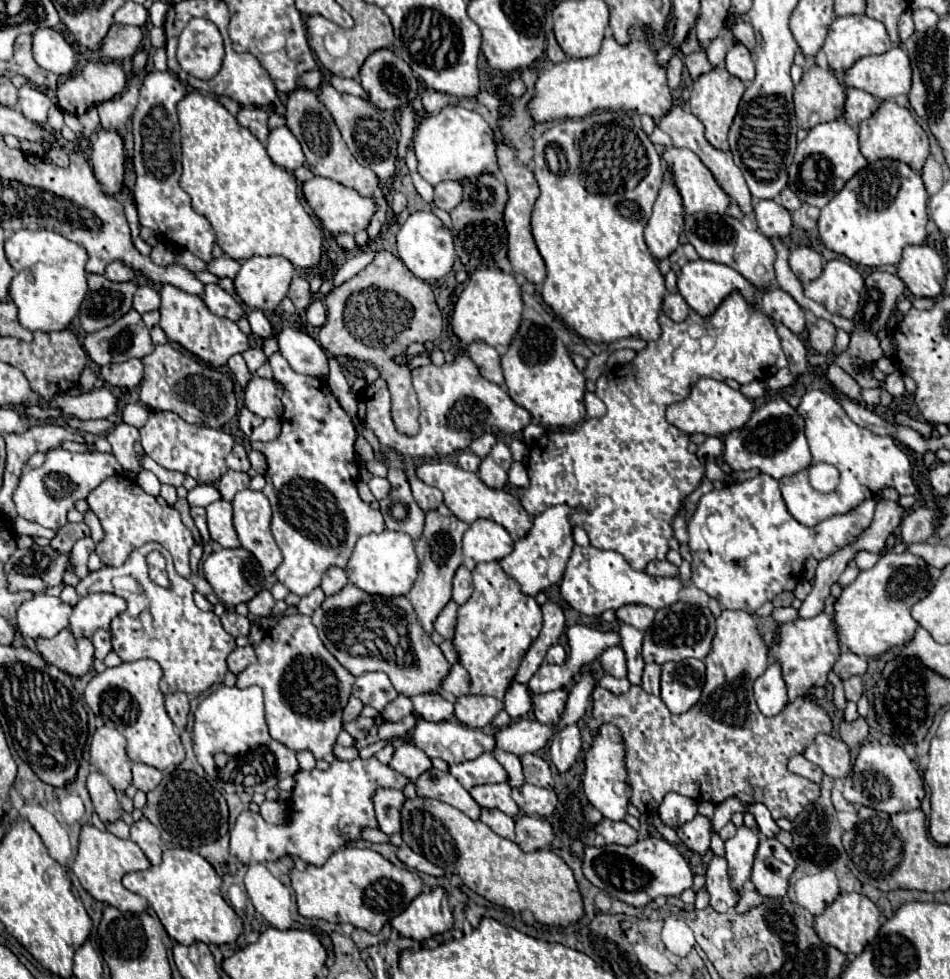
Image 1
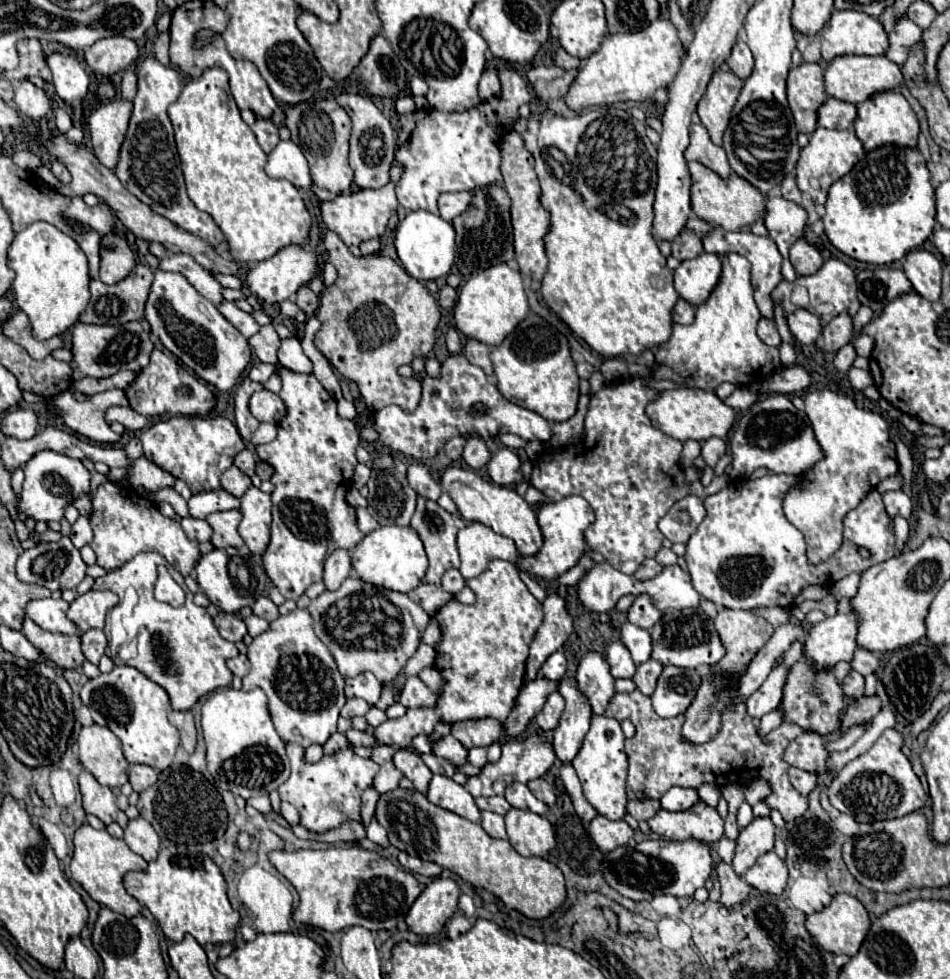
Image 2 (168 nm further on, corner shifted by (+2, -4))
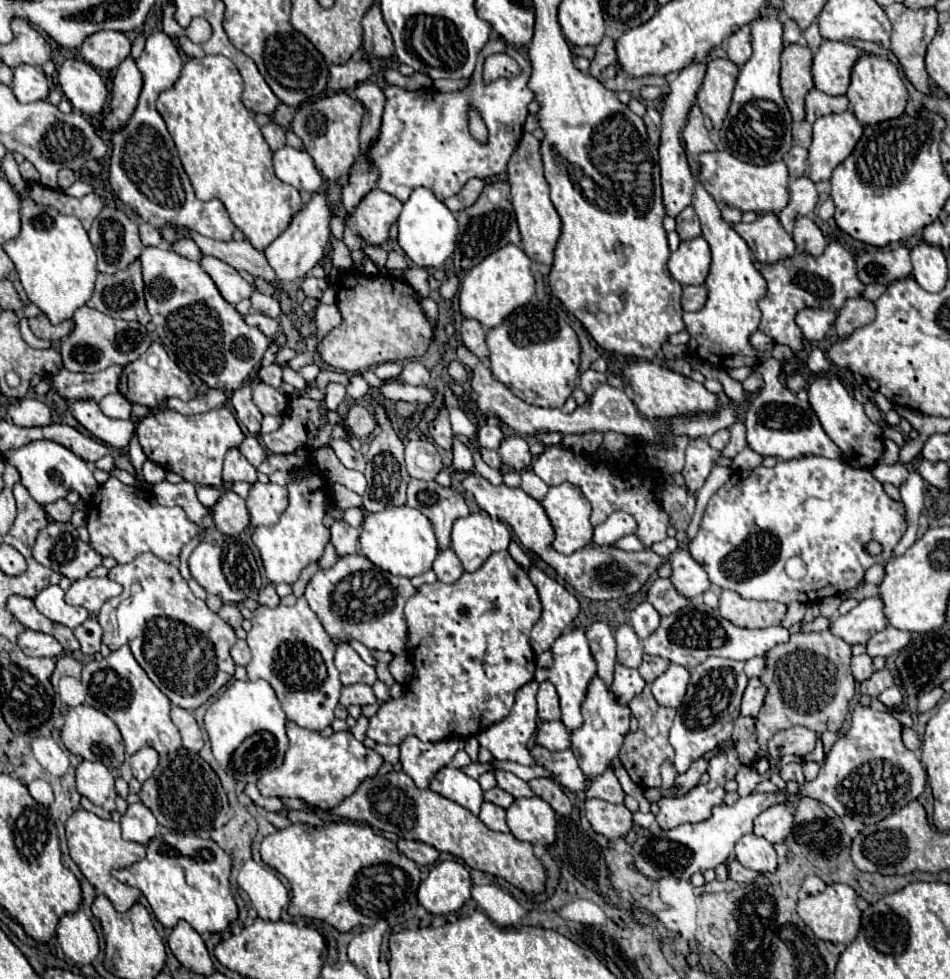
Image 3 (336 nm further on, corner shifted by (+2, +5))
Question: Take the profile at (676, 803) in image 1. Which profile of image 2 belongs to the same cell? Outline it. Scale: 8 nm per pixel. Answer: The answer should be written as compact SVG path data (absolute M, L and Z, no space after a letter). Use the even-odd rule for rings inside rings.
M670 788L662 798L660 798L660 806L668 812L682 812L682 810L690 810L696 802L698 802L698 794L692 788Z

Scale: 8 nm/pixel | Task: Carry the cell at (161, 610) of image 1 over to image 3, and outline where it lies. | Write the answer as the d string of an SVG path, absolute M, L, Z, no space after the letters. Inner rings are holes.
M142 553L132 563L112 567L108 577L120 583L124 597L130 598L118 595L98 613L98 623L104 625L102 639L110 649L128 643L140 667L172 705L192 711L234 677L230 657L230 647L236 643L234 629L210 611L202 599L194 597L176 567Z

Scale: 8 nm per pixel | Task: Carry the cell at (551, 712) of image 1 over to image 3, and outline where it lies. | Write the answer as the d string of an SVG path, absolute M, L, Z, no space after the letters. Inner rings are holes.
M542 681L540 683L540 691L538 691L538 717L542 721L554 721L560 719L560 707L558 707L558 693L556 687L550 681Z

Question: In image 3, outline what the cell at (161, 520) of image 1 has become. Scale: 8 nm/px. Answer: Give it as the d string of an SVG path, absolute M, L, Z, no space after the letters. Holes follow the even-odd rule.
M114 477L102 483L90 499L86 527L90 531L90 545L102 557L114 557L118 563L130 563L140 553L154 553L158 559L172 563L182 547L200 533L200 525L192 523L182 507L162 507L152 491L124 485Z

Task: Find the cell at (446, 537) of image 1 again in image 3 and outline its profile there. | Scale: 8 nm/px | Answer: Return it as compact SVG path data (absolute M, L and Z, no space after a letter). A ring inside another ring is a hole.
M410 479L406 503L410 507L418 507L432 521L440 549L450 547L452 523L458 517L468 515L468 507L462 493L452 487L442 487L436 481Z

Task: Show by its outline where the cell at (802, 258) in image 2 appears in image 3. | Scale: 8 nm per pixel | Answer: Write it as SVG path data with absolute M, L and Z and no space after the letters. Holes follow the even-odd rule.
M800 217L796 221L796 227L792 231L792 237L798 245L798 249L810 253L810 255L822 255L826 247L826 239L818 225L812 221L812 217Z

